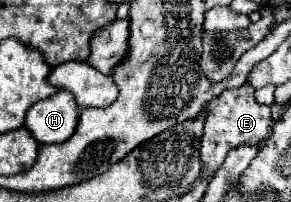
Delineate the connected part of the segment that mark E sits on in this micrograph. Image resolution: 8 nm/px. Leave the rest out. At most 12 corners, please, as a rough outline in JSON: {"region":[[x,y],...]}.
{"region":[[251,86],[209,102],[201,138],[201,178],[227,152],[267,138],[271,108]]}

